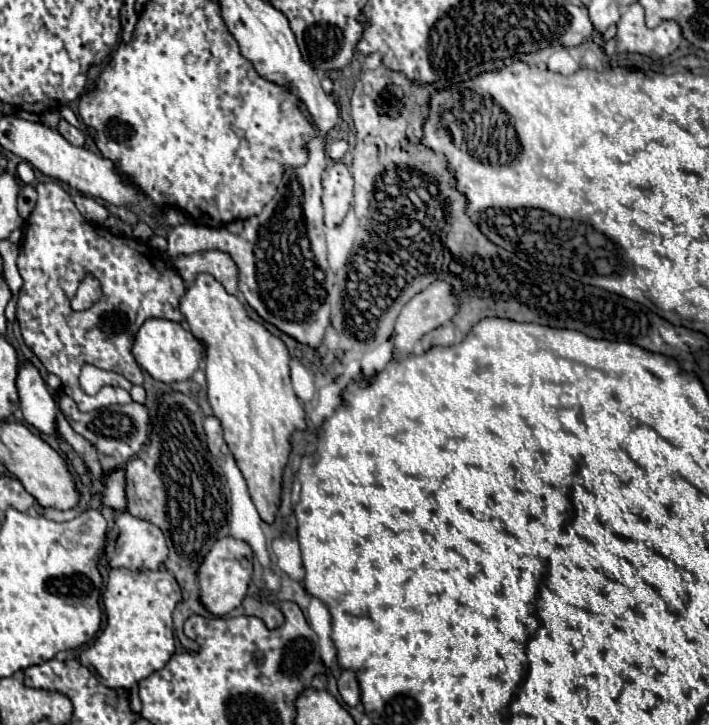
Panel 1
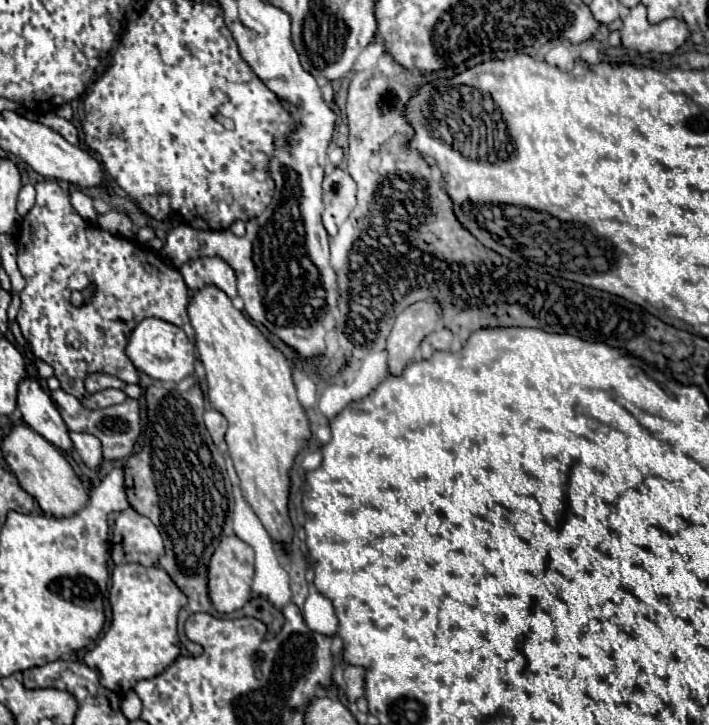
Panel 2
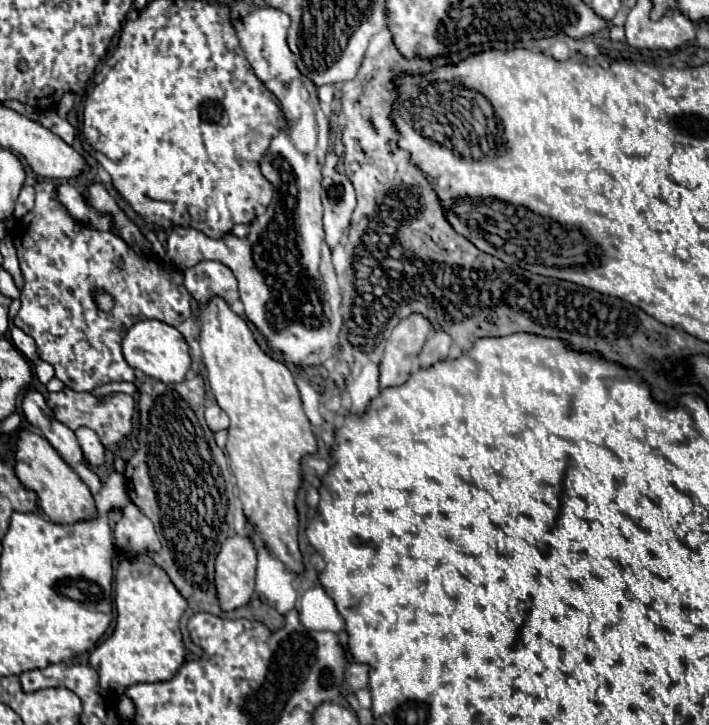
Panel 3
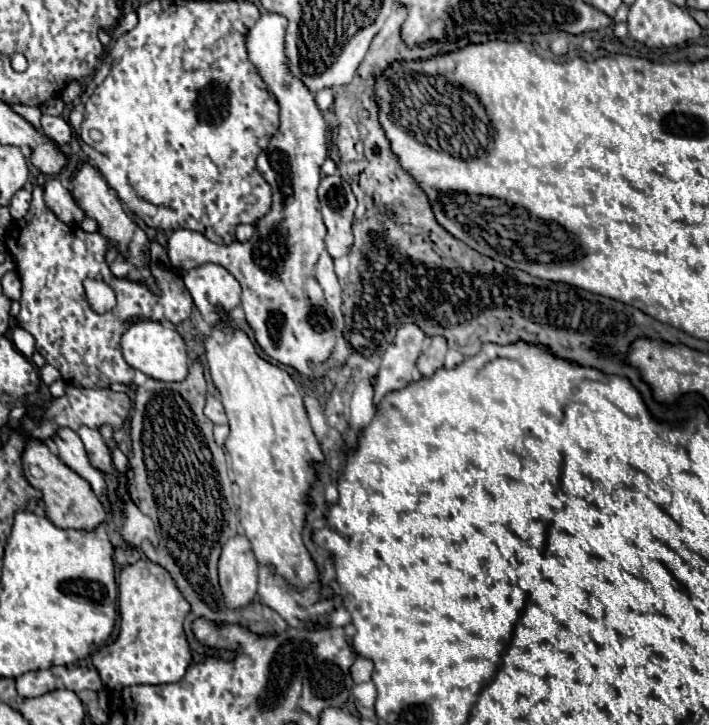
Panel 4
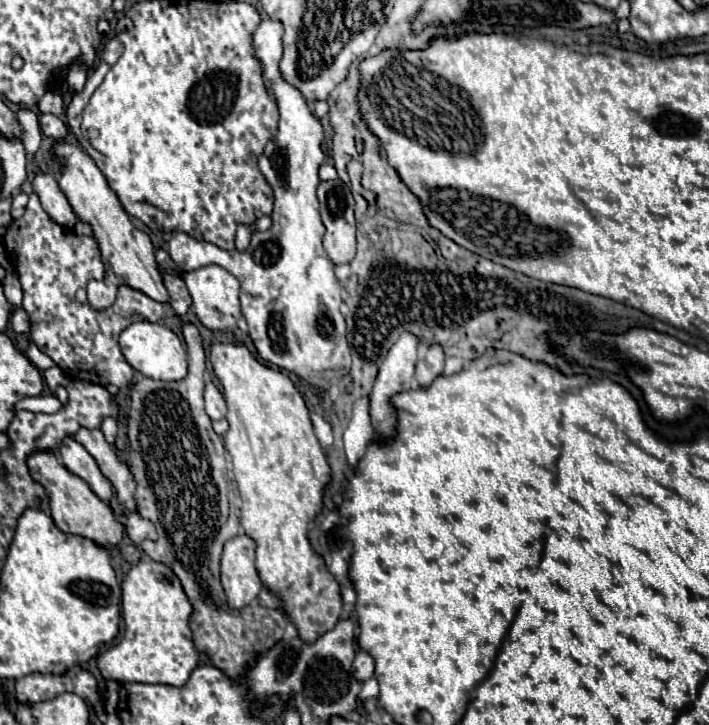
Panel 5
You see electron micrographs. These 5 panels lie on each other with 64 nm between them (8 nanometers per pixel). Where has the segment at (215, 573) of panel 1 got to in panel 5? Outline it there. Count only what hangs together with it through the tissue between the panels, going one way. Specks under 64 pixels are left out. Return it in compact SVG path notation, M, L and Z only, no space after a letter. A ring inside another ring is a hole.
M240 534L224 544L222 554L222 586L230 608L244 608L254 602L262 590L262 582L254 568L256 542Z

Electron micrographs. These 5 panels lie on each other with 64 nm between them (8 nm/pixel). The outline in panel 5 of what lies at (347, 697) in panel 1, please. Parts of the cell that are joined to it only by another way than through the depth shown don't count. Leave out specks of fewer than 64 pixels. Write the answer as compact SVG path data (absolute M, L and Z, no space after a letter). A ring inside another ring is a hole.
M358 650L356 652L356 658L354 658L354 664L352 664L352 670L354 670L354 676L362 682L370 680L374 676L374 658L364 652L364 650Z

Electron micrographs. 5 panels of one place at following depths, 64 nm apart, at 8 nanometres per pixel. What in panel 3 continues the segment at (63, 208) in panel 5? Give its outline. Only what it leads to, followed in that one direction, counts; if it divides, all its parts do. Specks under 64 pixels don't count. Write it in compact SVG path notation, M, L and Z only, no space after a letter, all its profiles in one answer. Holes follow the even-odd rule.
M64 184L64 186L56 186L54 190L56 194L56 200L60 206L64 206L68 210L68 214L78 220L78 222L88 222L88 214L90 214L90 206L86 204L84 196L72 188L70 184Z

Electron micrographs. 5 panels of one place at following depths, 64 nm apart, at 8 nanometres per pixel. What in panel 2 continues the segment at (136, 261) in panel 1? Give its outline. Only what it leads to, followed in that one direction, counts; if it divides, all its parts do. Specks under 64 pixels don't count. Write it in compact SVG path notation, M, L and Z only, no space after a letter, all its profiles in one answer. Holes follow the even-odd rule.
M42 180L36 184L36 204L22 218L18 244L18 268L26 280L26 288L20 292L20 312L16 316L24 338L28 340L32 354L54 368L54 376L60 380L62 390L84 398L84 380L90 374L110 374L126 384L138 384L138 370L128 360L124 348L128 334L144 318L160 318L174 326L184 326L188 318L190 290L186 288L180 270L164 262L158 254L146 252L126 238L118 238L106 230L92 226L76 216L72 204L68 204L68 192L64 192L54 180ZM94 286L88 302L74 306L70 301L74 290L82 292Z

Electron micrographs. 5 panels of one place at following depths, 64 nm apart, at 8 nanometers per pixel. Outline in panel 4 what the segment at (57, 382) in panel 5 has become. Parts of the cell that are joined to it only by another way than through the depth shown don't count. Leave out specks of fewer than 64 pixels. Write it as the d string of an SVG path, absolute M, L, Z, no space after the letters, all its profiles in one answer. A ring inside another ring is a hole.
M46 364L44 368L40 368L40 378L42 378L42 382L44 382L46 386L50 386L50 384L56 382L56 380L62 380L60 372L50 364Z

